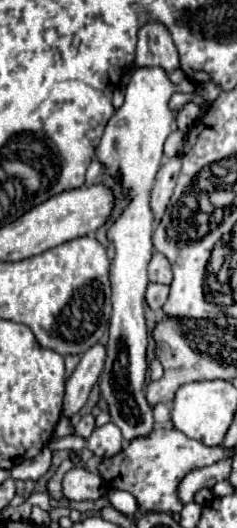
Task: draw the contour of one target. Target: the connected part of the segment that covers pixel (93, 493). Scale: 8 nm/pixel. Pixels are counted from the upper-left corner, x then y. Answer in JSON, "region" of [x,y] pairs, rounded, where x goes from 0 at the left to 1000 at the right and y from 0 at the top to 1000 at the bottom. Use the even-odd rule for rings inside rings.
{"region":[[[308,884],[266,903],[266,938],[291,949],[409,949],[435,938],[435,911],[359,884]]]}

